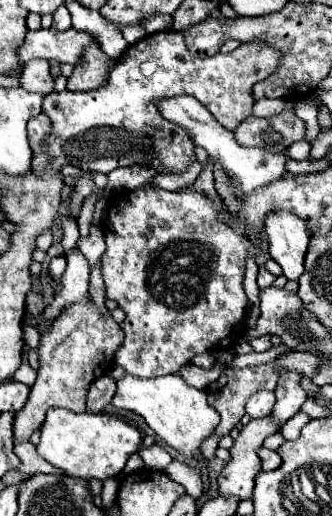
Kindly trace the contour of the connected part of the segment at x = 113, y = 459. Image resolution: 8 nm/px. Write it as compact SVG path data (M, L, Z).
M50 409L42 425L38 455L50 465L76 479L108 479L122 473L128 457L140 449L140 433L126 421L106 413L72 413L68 409Z

